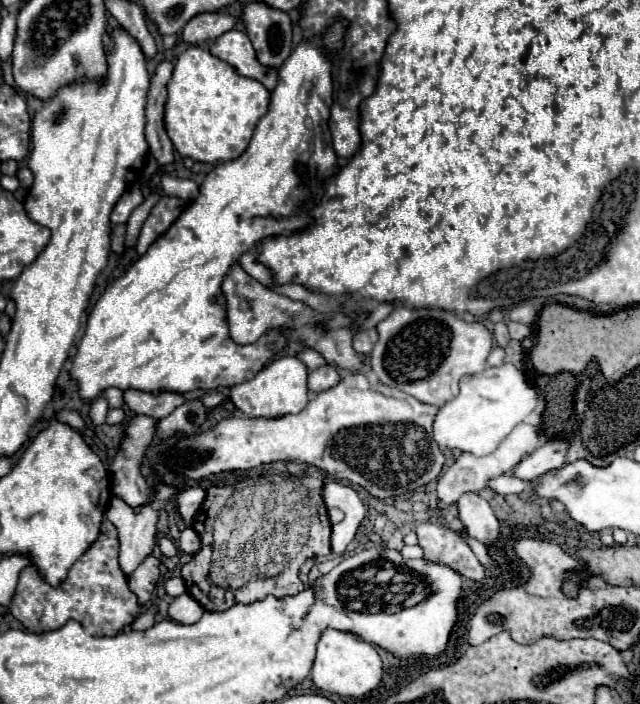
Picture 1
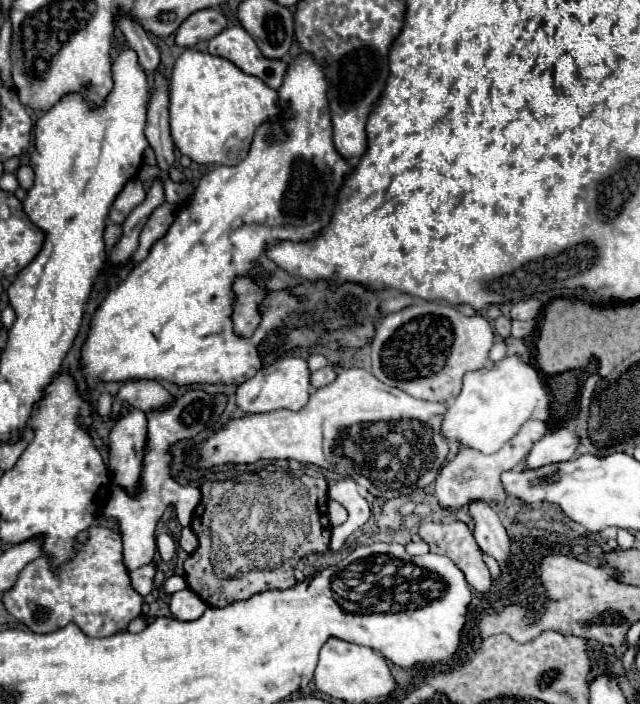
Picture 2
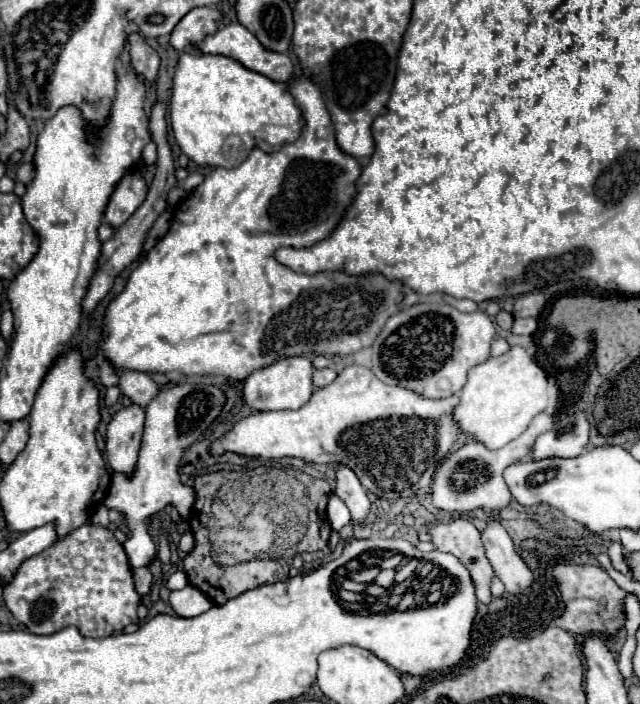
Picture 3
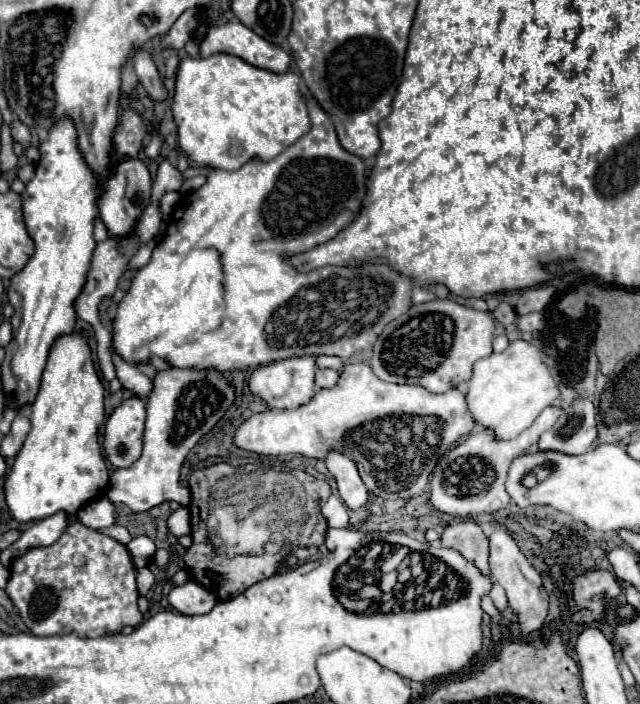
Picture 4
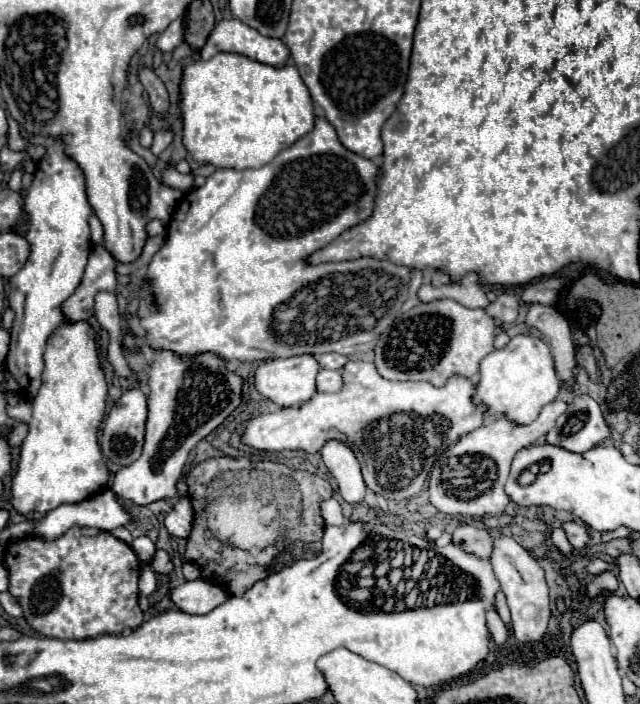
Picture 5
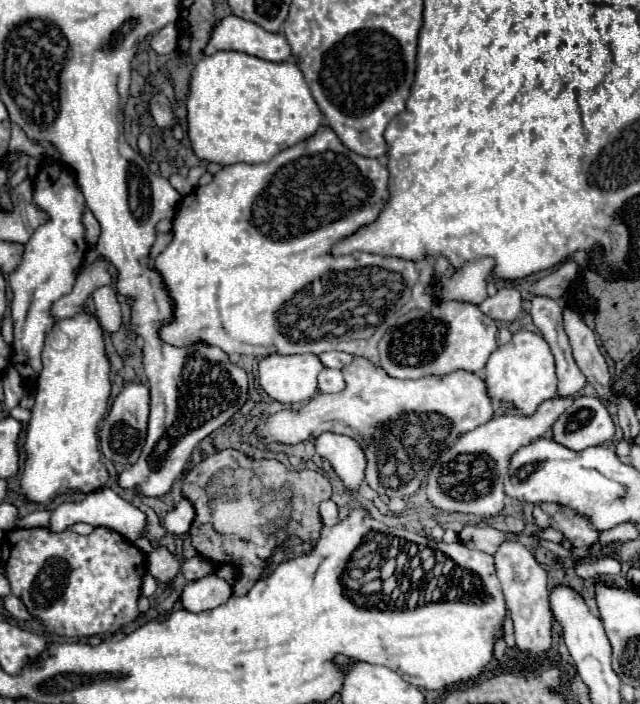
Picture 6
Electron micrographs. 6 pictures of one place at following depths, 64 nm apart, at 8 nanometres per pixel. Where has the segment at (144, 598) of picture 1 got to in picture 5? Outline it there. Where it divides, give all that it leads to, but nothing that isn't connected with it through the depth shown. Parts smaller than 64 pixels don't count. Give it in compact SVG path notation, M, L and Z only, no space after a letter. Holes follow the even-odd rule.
M140 574L140 594L150 596L156 590L156 576L154 574Z

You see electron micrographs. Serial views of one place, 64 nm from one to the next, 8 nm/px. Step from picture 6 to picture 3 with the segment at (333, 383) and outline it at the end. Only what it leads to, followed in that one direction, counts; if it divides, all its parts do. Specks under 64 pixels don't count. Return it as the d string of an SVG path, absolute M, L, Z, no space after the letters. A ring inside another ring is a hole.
M332 368L316 369L316 372L314 372L314 386L316 388L328 386L334 378L336 378L336 372Z

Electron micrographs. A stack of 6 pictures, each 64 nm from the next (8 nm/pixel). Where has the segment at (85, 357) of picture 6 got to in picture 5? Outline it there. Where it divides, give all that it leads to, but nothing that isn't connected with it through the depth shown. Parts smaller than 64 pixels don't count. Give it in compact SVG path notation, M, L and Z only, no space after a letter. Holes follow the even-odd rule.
M64 322L48 338L44 352L42 386L32 400L32 420L28 424L28 436L20 448L18 470L12 478L12 504L18 512L50 512L60 504L80 502L98 494L108 486L108 468L102 462L98 444L98 426L106 414L108 384L98 350L98 334L88 322Z

